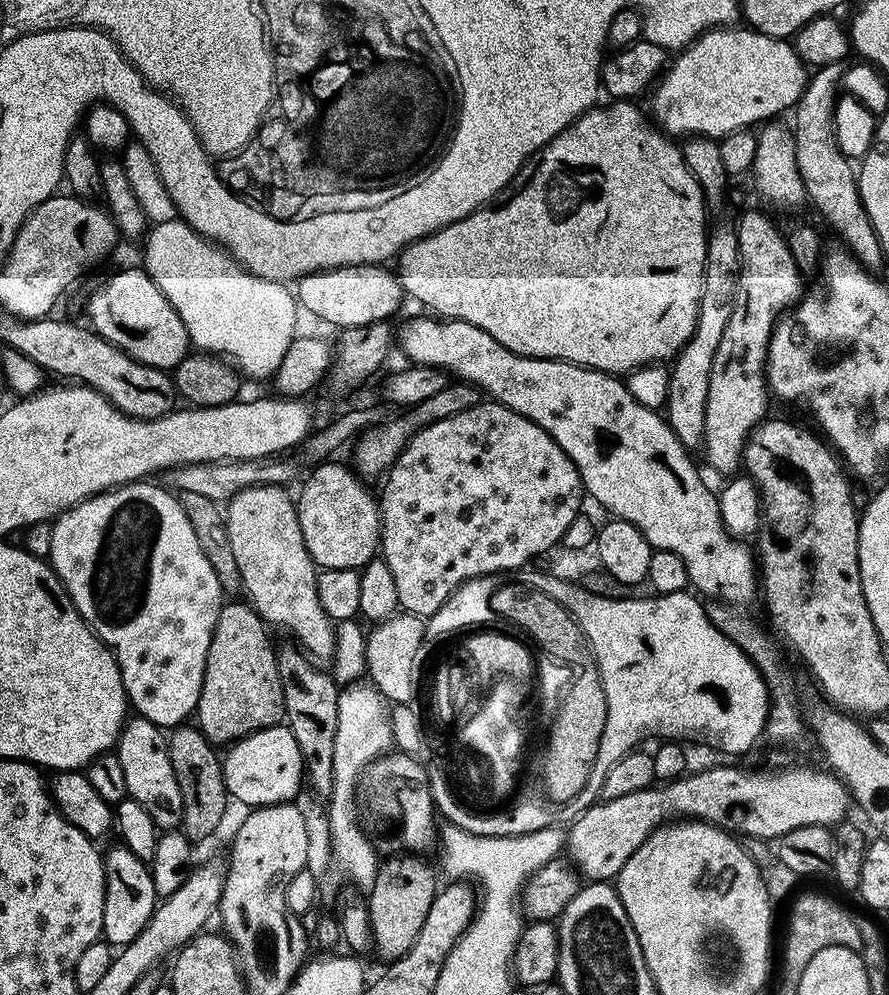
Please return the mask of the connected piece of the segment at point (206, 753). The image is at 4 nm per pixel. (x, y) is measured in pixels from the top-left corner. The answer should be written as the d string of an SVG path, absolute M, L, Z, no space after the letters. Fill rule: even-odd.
M185 722L173 729L167 737L170 765L182 796L182 831L195 842L213 833L225 809L228 787L224 784L221 757L211 740L204 737L199 727ZM216 752L217 756L216 756Z

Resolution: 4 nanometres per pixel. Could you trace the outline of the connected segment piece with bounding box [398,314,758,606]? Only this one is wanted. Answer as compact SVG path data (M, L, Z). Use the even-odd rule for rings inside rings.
M423 315L406 321L398 328L398 348L412 359L409 361L413 365L439 368L457 381L475 384L481 393L488 395L489 392L493 401L505 404L510 410L542 426L542 430L551 434L554 442L558 442L561 450L574 462L587 495L589 492L602 507L609 508L615 519L638 526L638 530L642 530L642 534L652 543L653 549L678 554L678 558L686 562L686 570L690 574L701 572L704 575L693 575L690 580L691 587L701 597L708 596L712 600L723 600L726 604L737 606L748 606L755 596L757 599L758 568L753 549L751 552L744 545L747 543L725 534L717 493L704 485L695 462L688 457L691 456L689 449L676 437L667 419L657 409L642 406L632 397L623 379L607 372L582 368L579 364L568 364L565 360L520 356L517 352L506 350L502 342L490 338L486 330L470 322Z

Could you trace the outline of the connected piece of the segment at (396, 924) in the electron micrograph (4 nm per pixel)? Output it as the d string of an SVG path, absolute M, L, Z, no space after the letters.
M392 854L376 870L376 881L367 893L366 903L372 927L372 942L375 951L385 956L385 961L405 956L420 936L422 922L430 914L431 903L438 891L436 876L430 865L416 854Z

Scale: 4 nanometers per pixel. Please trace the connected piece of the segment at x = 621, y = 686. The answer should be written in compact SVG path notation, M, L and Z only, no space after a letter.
M528 571L519 573L519 583L556 599L576 620L591 647L602 648L602 655L600 652L596 659L607 698L607 720L590 778L583 790L563 809L569 820L575 820L599 801L609 770L646 737L662 737L668 742L684 742L688 738L720 752L729 752L732 756L750 751L756 739L759 741L763 737L770 711L768 685L761 678L756 663L712 625L705 605L700 605L701 601L691 591L648 594L646 598L610 599L590 594L583 583L563 580L552 572Z

